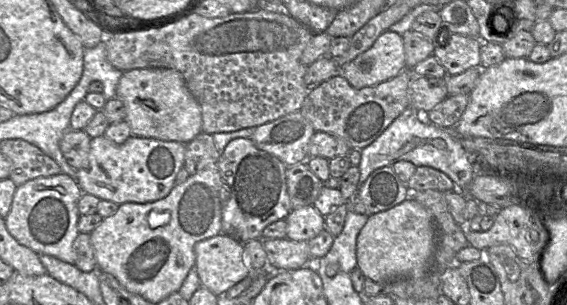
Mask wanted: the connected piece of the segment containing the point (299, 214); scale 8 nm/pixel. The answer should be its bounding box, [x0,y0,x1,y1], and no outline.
[285,205,325,242]

